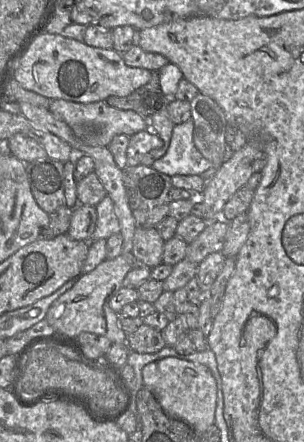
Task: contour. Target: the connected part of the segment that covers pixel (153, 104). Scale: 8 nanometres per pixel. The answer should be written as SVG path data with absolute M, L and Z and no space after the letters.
M158 71L151 72L150 81L126 97L109 97L108 105L120 110L132 110L148 119L153 114L164 111L169 102L160 86Z

